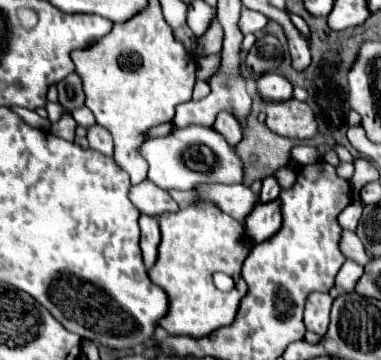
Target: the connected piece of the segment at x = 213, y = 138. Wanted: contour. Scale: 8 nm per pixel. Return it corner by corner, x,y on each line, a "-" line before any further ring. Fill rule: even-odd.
204,126
178,128
164,138
150,138
138,148
140,156
148,162
148,178
168,190
190,190
200,182
220,182
220,184
240,184
242,182
242,162
236,152
216,130

